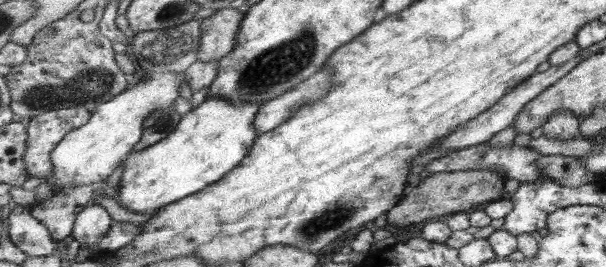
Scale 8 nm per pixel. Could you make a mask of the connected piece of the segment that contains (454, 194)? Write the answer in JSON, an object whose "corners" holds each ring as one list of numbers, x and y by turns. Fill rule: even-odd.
{"corners":[[485,169,432,174,409,189,400,203,387,213,386,220,391,225,401,227,415,222,443,219,453,213,476,211,485,202,492,203,507,198,508,195,503,192,506,181,505,177,501,177,501,172]]}

